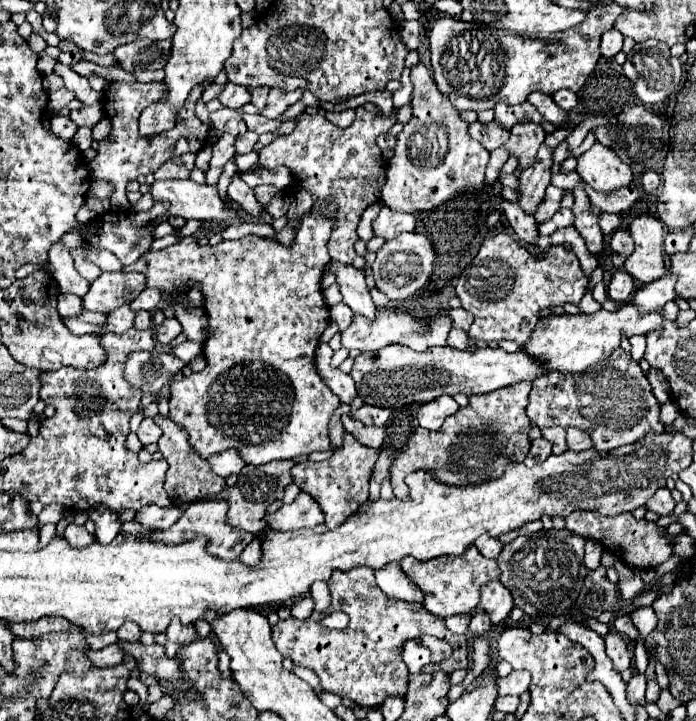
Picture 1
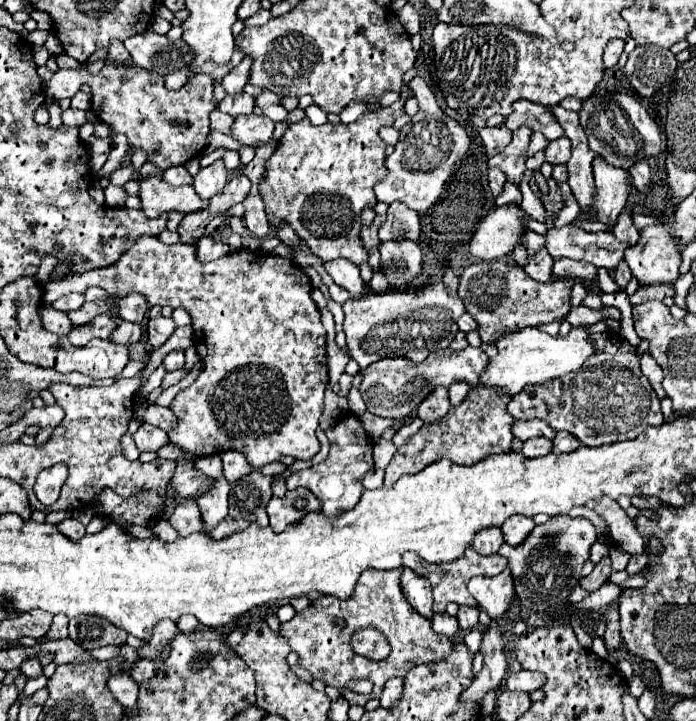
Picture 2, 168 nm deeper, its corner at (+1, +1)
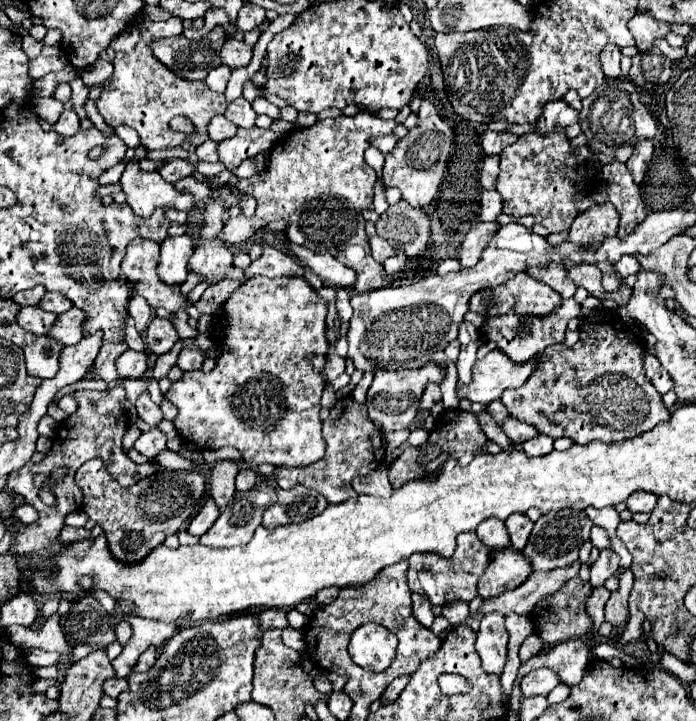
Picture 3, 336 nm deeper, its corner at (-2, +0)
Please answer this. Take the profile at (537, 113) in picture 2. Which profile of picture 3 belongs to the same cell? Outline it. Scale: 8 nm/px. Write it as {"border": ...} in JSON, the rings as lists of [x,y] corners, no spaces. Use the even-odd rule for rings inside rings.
{"border":[[[557,100],[557,102],[549,102],[541,114],[541,118],[537,120],[537,130],[541,132],[553,132],[555,128],[567,128],[569,138],[579,136],[581,124],[579,124],[579,112],[575,112],[567,102]]]}

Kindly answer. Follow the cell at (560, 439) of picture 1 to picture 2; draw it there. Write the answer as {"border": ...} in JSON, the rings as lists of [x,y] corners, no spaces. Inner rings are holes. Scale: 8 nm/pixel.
{"border":[[[516,421],[512,425],[512,433],[522,441],[532,437],[546,437],[546,439],[556,437],[556,431],[552,431],[552,427],[548,427],[548,423],[544,421]]]}

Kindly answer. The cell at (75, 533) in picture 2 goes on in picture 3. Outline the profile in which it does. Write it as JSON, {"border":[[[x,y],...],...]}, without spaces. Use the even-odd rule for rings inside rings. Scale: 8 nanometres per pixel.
{"border":[[[65,526],[61,530],[61,536],[59,536],[59,542],[61,544],[75,544],[79,540],[85,540],[89,538],[89,530],[85,528],[71,528],[71,526]]]}

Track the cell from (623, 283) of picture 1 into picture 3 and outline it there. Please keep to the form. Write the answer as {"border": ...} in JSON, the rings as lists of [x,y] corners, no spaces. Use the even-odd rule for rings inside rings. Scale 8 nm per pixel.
{"border":[[[623,256],[623,258],[615,264],[615,268],[617,268],[617,274],[619,274],[621,278],[627,278],[627,276],[637,274],[637,272],[641,270],[641,266],[639,266],[639,262],[637,262],[635,256]]]}

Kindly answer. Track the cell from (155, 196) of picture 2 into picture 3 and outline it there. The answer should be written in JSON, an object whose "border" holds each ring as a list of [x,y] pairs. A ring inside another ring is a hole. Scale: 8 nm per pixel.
{"border":[[[125,160],[125,172],[119,184],[127,204],[139,218],[147,218],[153,210],[167,206],[185,212],[193,208],[193,196],[177,192],[173,184],[159,176],[159,172],[143,172],[135,160]]]}

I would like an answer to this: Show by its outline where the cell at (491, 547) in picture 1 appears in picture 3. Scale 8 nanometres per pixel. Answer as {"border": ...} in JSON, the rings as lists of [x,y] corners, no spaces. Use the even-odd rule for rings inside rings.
{"border":[[[483,520],[483,524],[479,524],[479,528],[477,528],[477,536],[489,548],[499,550],[499,548],[509,546],[507,528],[505,528],[505,522],[501,522],[501,520]]]}

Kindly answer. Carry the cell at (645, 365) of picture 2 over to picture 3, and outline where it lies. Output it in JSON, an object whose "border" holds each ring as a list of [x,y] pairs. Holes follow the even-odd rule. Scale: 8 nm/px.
{"border":[[[651,354],[645,356],[645,374],[647,374],[647,378],[651,380],[651,384],[653,384],[661,394],[667,394],[667,392],[673,388],[669,372],[667,372],[665,368],[661,368],[659,360],[657,360],[655,356],[651,356]]]}

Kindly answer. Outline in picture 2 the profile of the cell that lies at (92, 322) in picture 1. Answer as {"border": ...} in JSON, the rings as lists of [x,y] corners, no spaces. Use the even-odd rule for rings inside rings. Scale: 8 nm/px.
{"border":[[[44,303],[42,309],[40,309],[40,317],[42,317],[42,323],[44,327],[48,327],[48,331],[56,333],[56,335],[68,335],[68,331],[72,331],[72,321],[68,319],[66,313],[62,311],[56,311],[52,305]]]}

